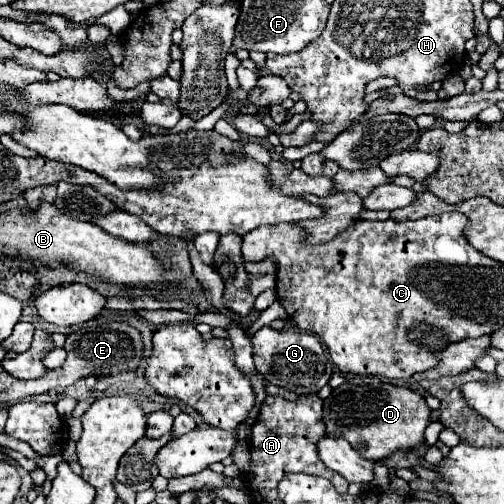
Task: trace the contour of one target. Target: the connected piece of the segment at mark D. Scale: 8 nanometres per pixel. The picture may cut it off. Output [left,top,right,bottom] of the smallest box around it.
[323,377,429,461]

